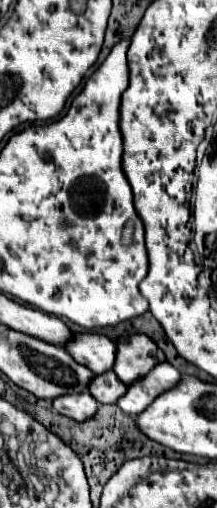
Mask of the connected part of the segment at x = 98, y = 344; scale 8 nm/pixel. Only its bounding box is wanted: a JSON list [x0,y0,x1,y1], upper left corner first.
[65,333,115,375]

